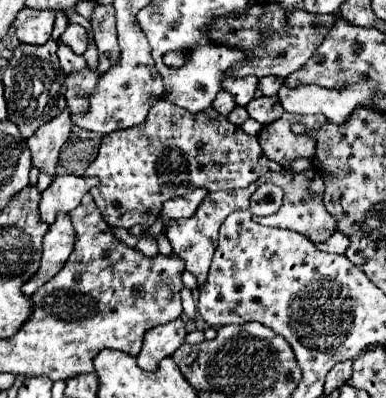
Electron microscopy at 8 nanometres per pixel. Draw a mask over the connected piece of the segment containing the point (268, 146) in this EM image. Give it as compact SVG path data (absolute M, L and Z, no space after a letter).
M283 113L281 119L265 125L261 129L257 139L259 139L263 153L283 167L289 167L293 163L293 159L297 159L297 157L311 159L315 153L317 141L313 141L313 137L309 137L309 135L295 135L291 131L293 123L305 123L307 127L317 131L325 123L325 117Z

